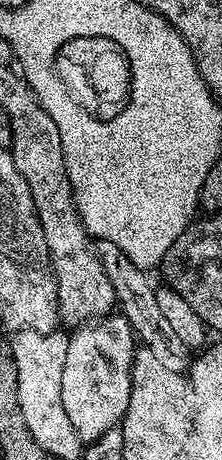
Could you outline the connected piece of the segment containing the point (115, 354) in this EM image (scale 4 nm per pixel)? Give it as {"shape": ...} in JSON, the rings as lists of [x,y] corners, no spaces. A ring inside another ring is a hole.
{"shape":[[[115,311],[78,326],[68,336],[65,367],[61,371],[61,403],[80,442],[93,442],[122,422],[129,407],[131,366],[137,357],[135,345],[137,338],[134,330]]]}

